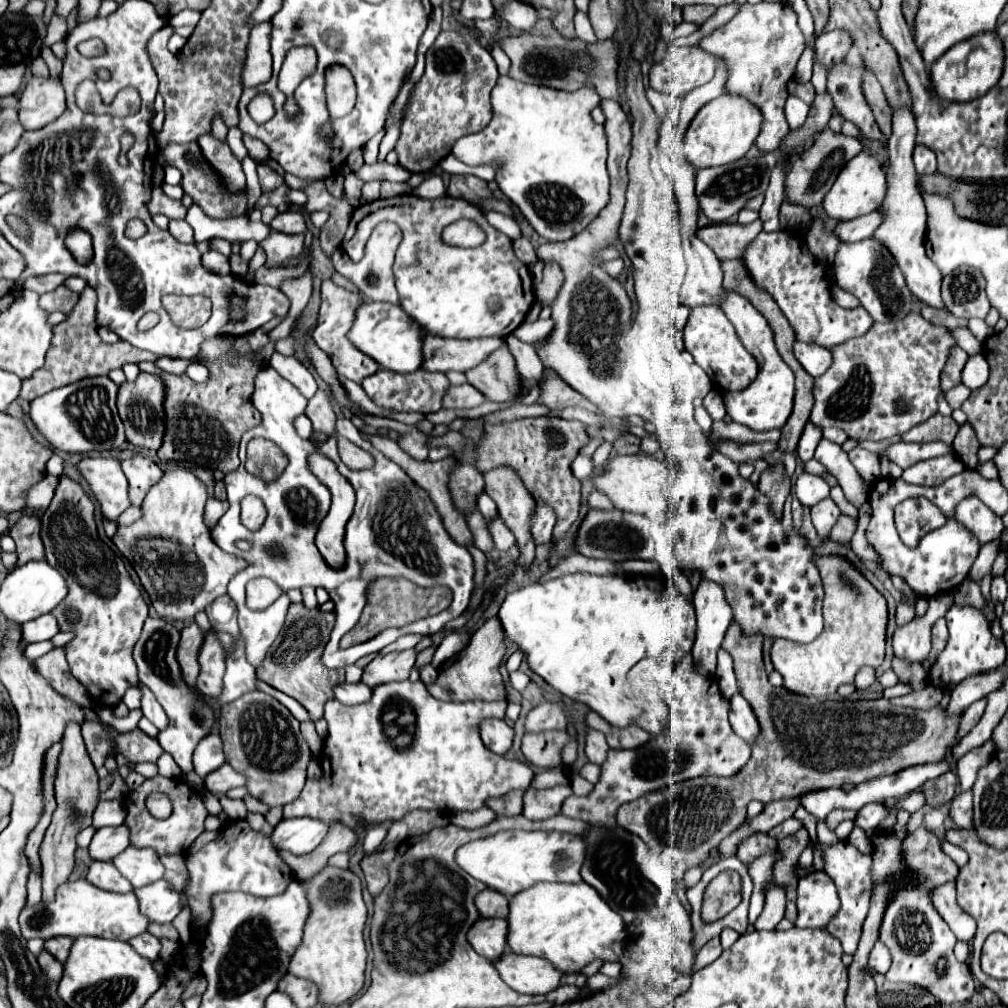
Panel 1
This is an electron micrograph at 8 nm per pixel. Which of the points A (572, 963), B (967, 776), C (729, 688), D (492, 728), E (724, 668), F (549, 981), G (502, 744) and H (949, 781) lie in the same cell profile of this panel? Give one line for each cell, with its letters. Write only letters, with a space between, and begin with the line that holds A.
A
B
C E
D G
F
H

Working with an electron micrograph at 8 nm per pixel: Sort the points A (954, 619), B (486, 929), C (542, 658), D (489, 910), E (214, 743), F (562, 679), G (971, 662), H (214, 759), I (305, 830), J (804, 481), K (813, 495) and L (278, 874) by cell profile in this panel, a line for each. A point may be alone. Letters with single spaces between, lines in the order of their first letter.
A G
B
C F
D
E H
I
J K
L

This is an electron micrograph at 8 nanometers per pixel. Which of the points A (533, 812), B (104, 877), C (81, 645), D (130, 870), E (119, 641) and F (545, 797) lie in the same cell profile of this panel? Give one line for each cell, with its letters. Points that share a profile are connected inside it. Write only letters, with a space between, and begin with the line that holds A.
A F
B
C E
D

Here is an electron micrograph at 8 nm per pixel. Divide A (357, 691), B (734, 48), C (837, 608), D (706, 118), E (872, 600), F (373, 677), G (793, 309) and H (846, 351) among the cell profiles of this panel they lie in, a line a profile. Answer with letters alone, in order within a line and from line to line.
A
B
C E
D
F
G
H

